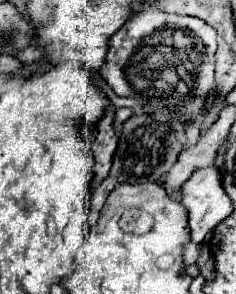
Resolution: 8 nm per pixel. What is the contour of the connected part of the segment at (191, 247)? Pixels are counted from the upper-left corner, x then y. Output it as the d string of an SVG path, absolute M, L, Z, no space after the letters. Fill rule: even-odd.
M189 242L184 245L183 262L185 266L195 264L199 256L200 246L201 244L194 244L192 242Z

